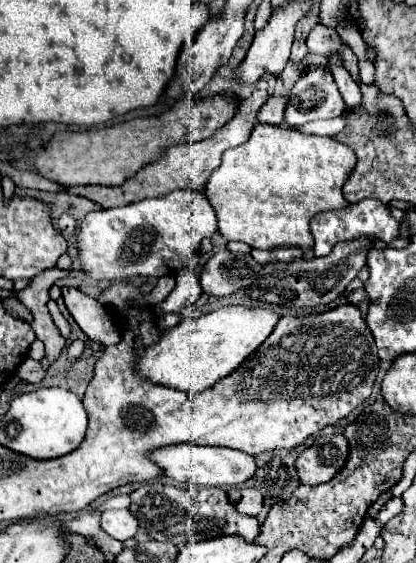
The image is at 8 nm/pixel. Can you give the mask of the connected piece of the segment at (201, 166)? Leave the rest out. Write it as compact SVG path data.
M255 89L247 99L243 99L239 103L239 109L233 115L233 119L227 121L221 129L217 129L209 139L203 139L203 141L197 141L197 143L171 145L169 149L163 151L163 155L157 161L145 165L137 175L133 175L131 179L127 179L119 187L87 185L87 187L63 189L63 191L83 195L83 197L87 197L87 199L91 199L91 201L95 201L103 207L121 207L121 205L137 203L137 201L147 199L147 197L161 197L161 195L167 195L175 189L203 189L209 175L213 173L213 169L221 163L223 151L231 149L231 147L237 147L237 145L243 145L249 139L249 135L251 135L251 131L257 123L257 113L267 103L267 99L269 99L269 93L265 89Z

